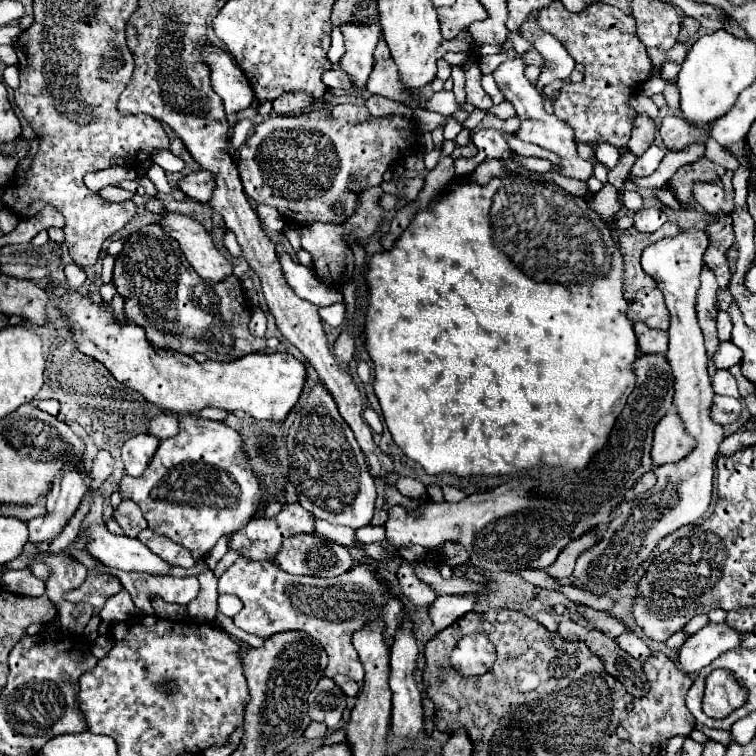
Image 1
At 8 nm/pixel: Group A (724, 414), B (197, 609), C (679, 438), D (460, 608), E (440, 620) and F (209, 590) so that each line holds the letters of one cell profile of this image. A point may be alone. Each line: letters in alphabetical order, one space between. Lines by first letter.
A
B F
C
D E

